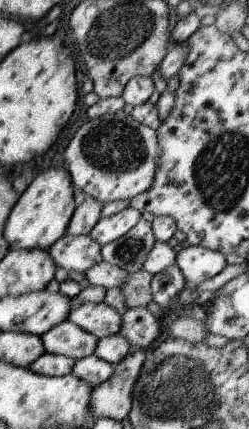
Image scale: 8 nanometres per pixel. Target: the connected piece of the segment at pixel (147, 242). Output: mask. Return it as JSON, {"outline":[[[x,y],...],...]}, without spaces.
{"outline":[[[141,219],[125,235],[101,246],[102,259],[132,274],[141,271],[154,243],[151,223]]]}

